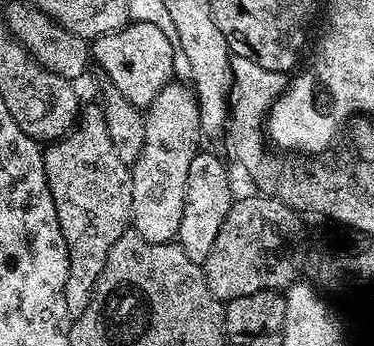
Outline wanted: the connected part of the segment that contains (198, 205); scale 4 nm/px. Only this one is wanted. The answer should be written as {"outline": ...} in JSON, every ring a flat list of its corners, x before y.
{"outline":[[206,149,199,150,196,157,192,157,192,166,188,168,188,185,184,193,184,217,180,217,177,245,184,249,188,261,202,265,205,264,208,253,212,253,212,245,216,242,216,233,220,233,220,225,224,225,224,217,228,217,228,209,234,204,234,197,229,188,229,170,227,164,222,164,218,155]]}

